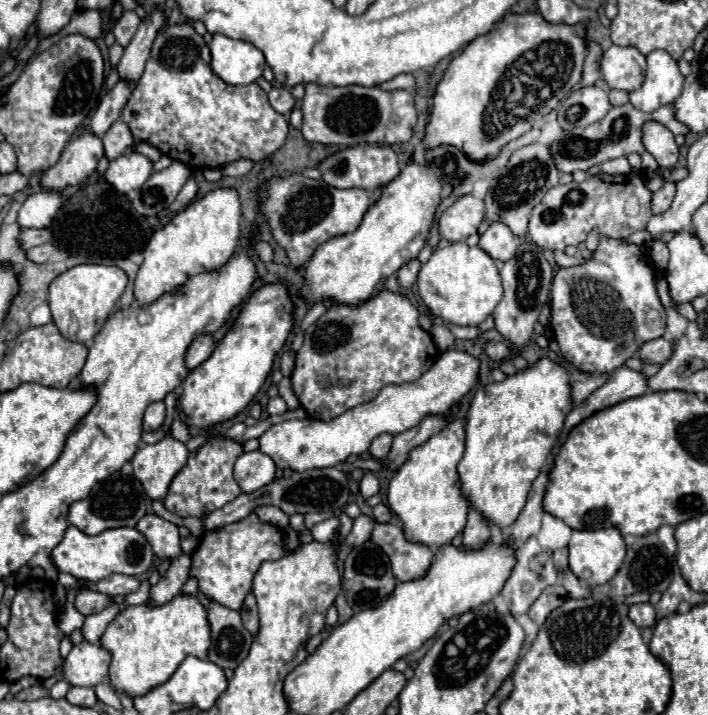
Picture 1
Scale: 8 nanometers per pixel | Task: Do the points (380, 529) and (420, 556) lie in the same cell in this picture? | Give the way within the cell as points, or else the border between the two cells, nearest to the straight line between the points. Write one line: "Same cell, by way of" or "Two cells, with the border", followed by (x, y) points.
Same cell, by way of (399, 539), (409, 547)

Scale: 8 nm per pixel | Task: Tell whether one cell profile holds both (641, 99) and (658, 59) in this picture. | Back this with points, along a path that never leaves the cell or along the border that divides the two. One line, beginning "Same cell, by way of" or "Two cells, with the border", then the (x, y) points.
Same cell, by way of (652, 92)

